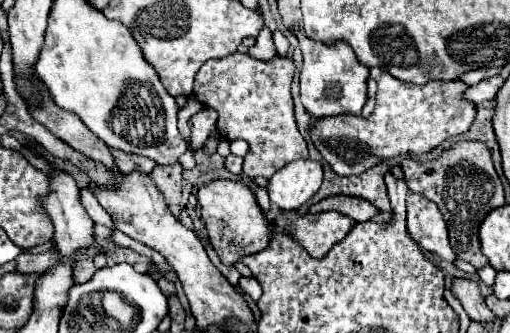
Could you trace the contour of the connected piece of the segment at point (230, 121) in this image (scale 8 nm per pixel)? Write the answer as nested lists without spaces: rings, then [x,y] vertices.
[[[235,52],[219,60],[207,60],[195,76],[193,96],[201,104],[219,112],[219,134],[227,140],[241,138],[249,144],[249,152],[243,162],[243,174],[249,178],[273,176],[285,164],[307,158],[305,138],[299,134],[293,118],[293,72],[295,64],[291,58],[275,56],[261,62],[249,54]]]

